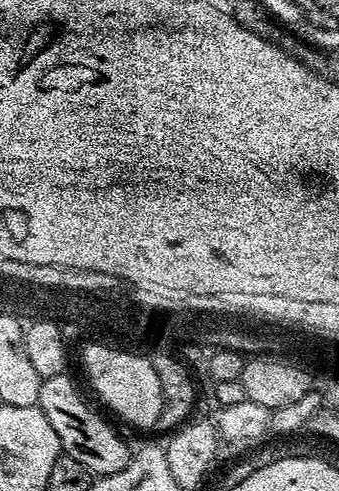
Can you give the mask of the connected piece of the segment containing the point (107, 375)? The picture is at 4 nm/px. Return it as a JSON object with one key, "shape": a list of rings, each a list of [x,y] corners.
{"shape":[[[87,344],[82,353],[86,373],[98,392],[98,397],[118,417],[123,417],[130,425],[157,426],[162,410],[162,388],[154,370],[153,360],[137,357],[133,351],[112,353],[104,344]]]}

